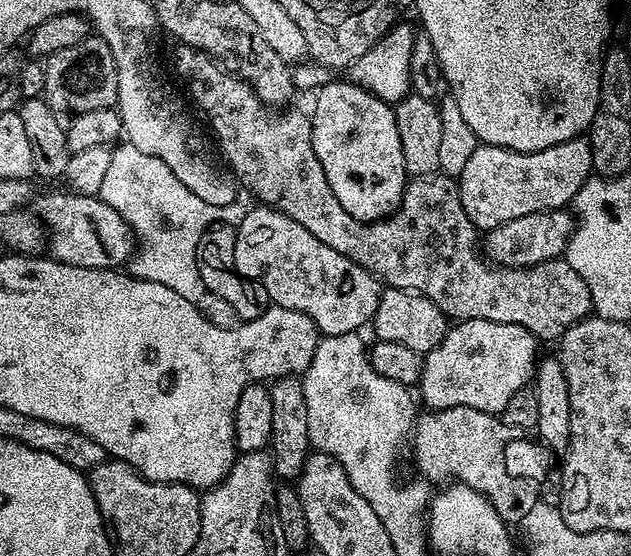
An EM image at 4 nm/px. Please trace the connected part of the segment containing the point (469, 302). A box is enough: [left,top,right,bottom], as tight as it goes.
[175,45,592,341]

